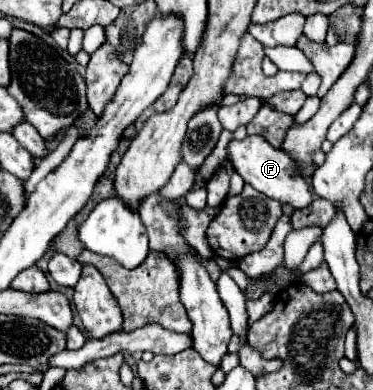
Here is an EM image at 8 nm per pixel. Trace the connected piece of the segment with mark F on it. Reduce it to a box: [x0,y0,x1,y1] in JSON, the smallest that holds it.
[229,135,313,209]

